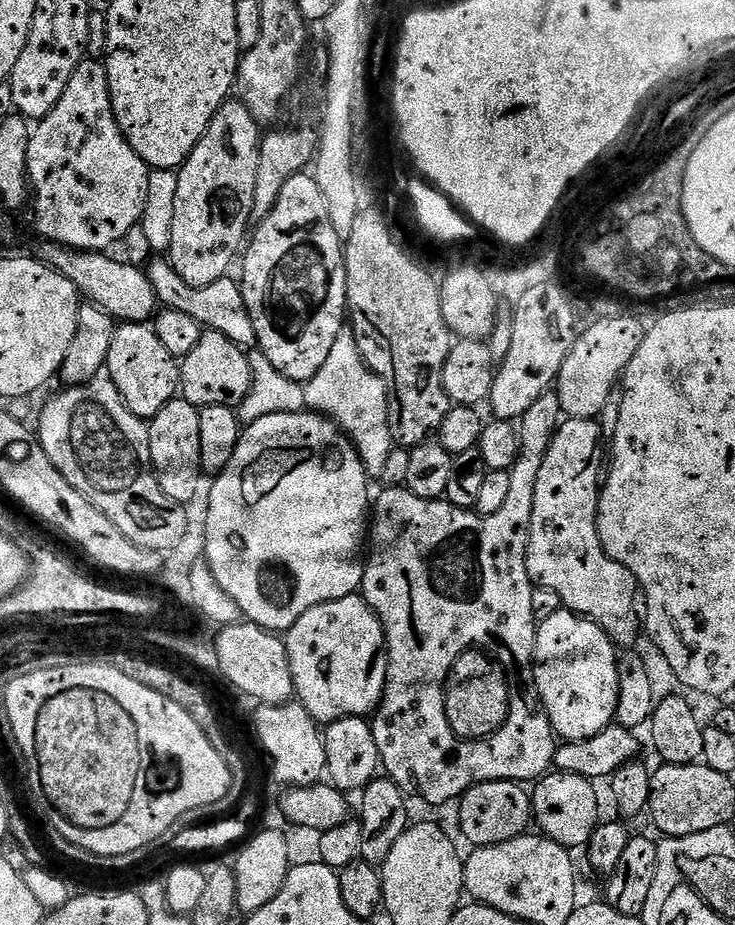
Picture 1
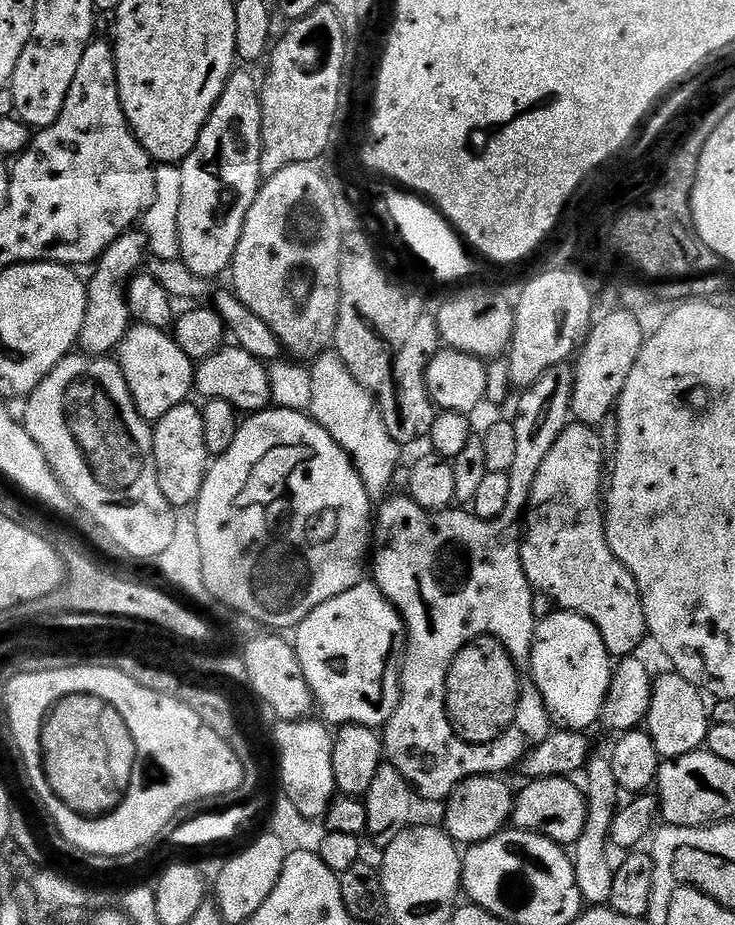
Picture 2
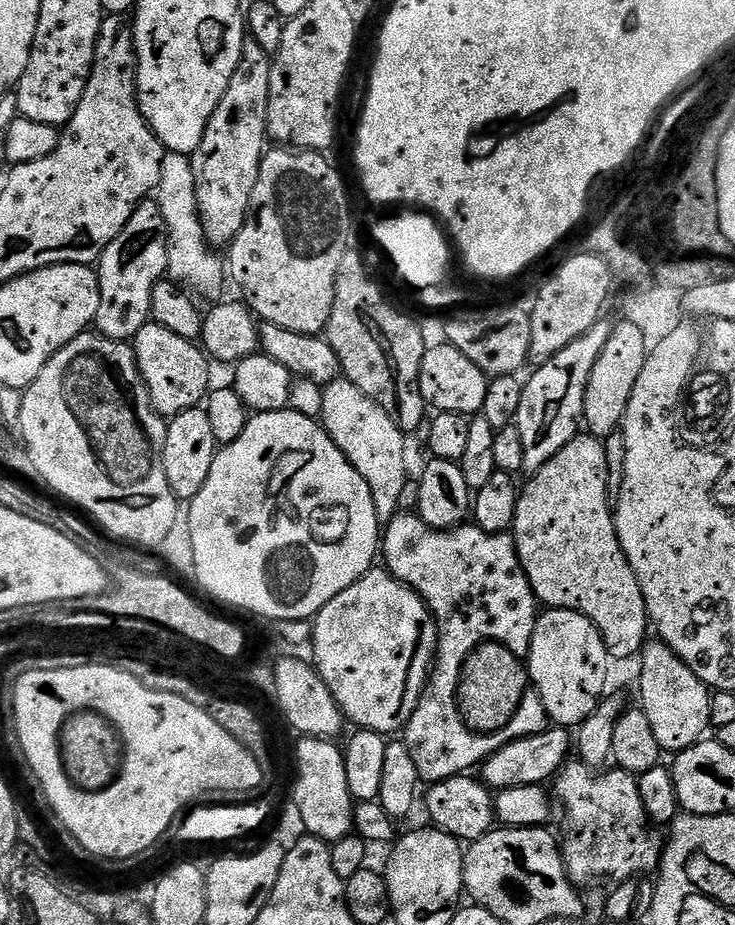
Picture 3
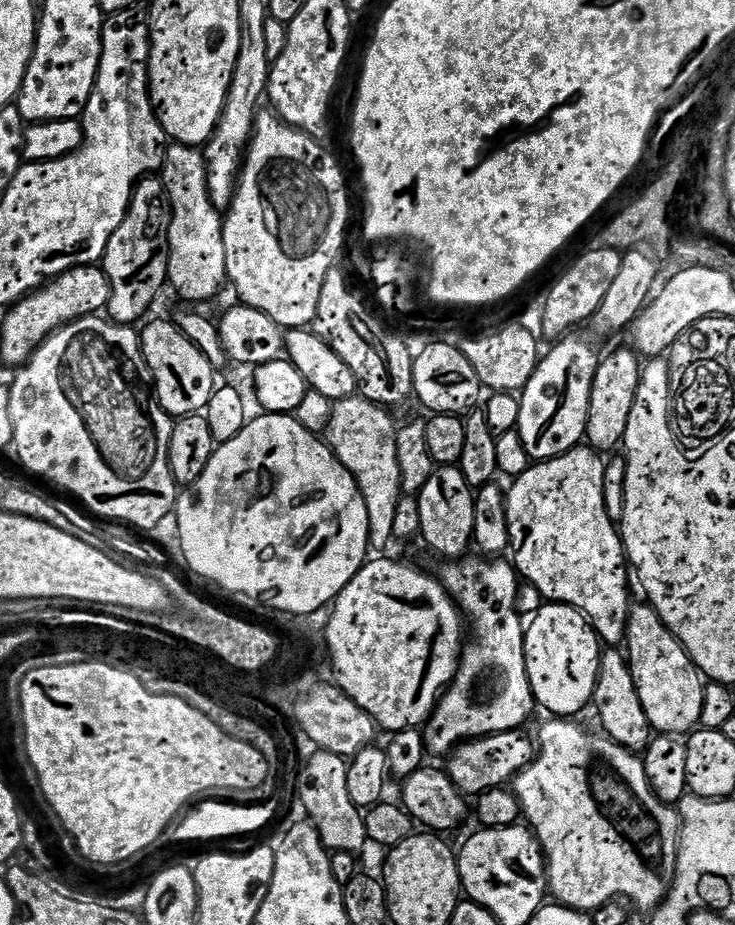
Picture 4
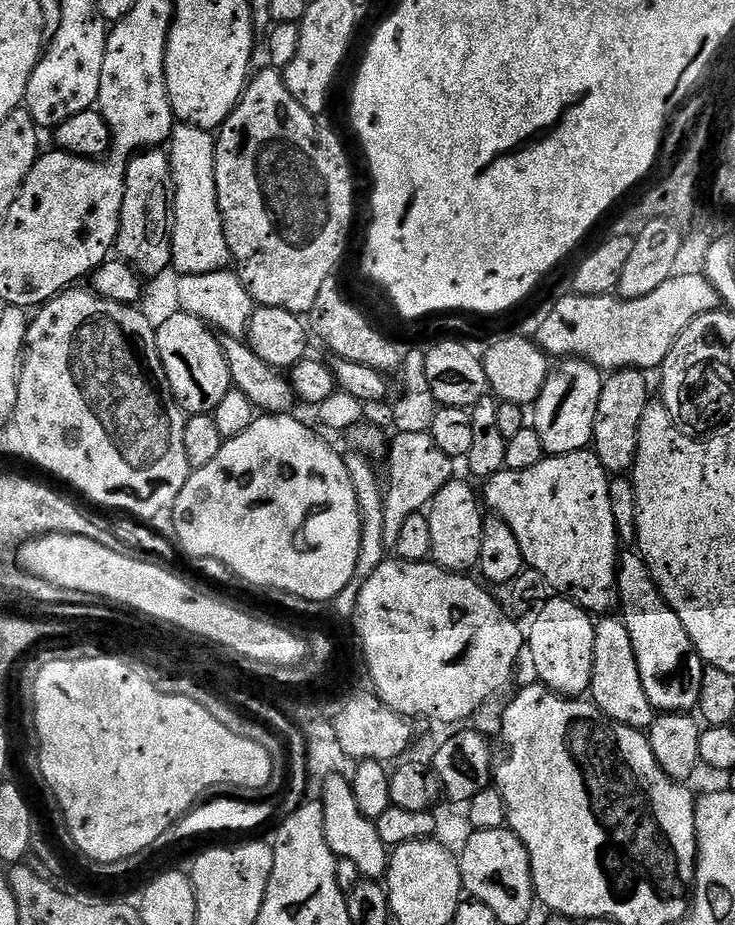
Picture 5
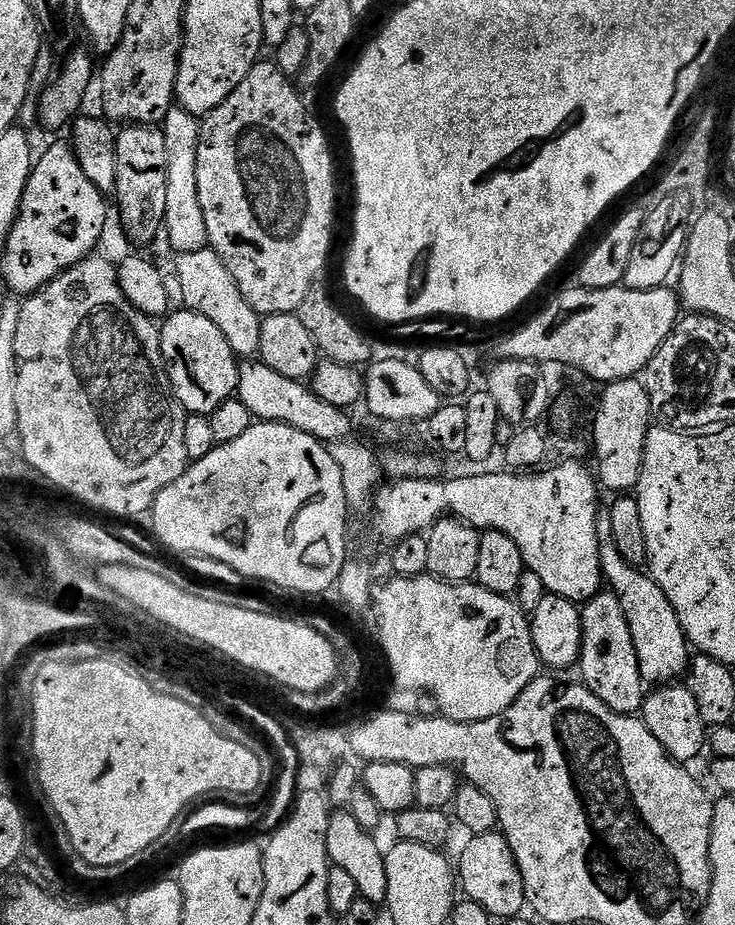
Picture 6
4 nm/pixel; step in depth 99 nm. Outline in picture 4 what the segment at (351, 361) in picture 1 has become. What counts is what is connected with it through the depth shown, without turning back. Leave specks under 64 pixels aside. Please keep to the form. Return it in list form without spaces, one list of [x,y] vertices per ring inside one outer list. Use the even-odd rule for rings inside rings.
[[[359,394],[335,401],[332,405],[332,417],[330,426],[326,433],[326,443],[332,449],[332,453],[346,466],[346,470],[354,478],[362,498],[366,502],[366,514],[370,518],[370,534],[368,535],[368,546],[373,553],[384,554],[388,543],[394,540],[394,513],[398,510],[398,502],[402,495],[402,470],[399,469],[398,446],[396,435],[398,424],[392,421],[392,416],[387,407],[375,404],[365,396]]]

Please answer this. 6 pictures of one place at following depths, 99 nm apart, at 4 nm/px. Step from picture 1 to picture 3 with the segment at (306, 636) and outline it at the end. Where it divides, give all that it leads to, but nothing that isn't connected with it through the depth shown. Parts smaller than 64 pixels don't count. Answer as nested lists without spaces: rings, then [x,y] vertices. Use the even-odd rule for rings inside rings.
[[[376,566],[342,590],[342,594],[326,602],[314,617],[310,660],[344,713],[345,721],[352,723],[353,720],[355,727],[365,732],[399,733],[428,686],[437,643],[436,621],[422,597],[407,584],[395,580],[383,567]]]

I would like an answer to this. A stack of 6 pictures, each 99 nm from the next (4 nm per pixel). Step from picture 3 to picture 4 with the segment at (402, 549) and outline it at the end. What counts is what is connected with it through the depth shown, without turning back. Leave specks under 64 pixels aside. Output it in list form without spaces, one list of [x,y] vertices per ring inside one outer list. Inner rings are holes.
[[[465,555],[463,558],[453,559],[438,572],[438,579],[444,588],[452,595],[461,613],[470,621],[470,628],[476,631],[476,641],[472,645],[463,649],[460,658],[460,668],[456,672],[456,677],[452,683],[444,689],[440,701],[436,704],[436,709],[432,711],[432,716],[428,723],[423,725],[424,746],[429,753],[432,752],[441,758],[447,757],[457,744],[462,744],[466,740],[477,740],[480,736],[489,736],[499,732],[514,732],[525,727],[524,723],[532,716],[532,711],[537,711],[538,705],[532,696],[530,678],[526,674],[526,658],[524,657],[524,629],[525,621],[520,621],[520,616],[516,613],[516,599],[520,596],[520,588],[516,585],[518,573],[511,563],[508,564],[504,558],[485,558],[483,555]],[[494,665],[499,670],[499,682],[497,689],[489,697],[488,702],[478,703],[473,693],[475,679],[479,677],[479,672],[486,670],[486,666]]]

